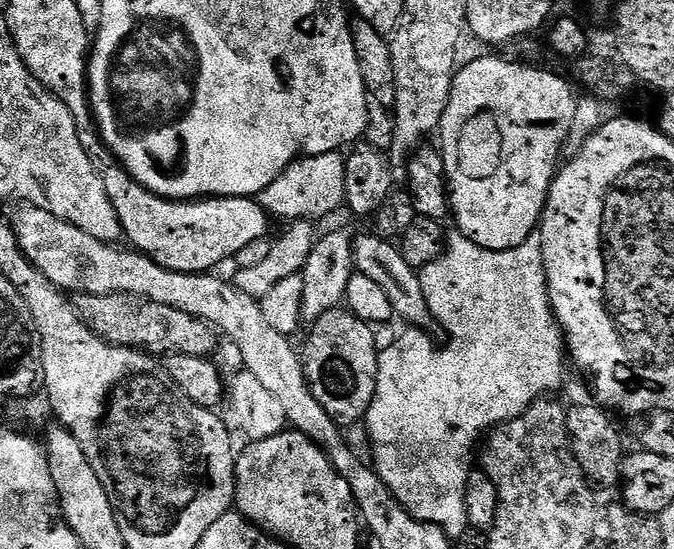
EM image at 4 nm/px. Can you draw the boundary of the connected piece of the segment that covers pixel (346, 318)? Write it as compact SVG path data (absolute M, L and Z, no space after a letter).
M337 308L311 323L309 330L306 348L302 350L302 367L312 396L337 427L361 421L376 389L379 353L373 327L359 321L351 311Z

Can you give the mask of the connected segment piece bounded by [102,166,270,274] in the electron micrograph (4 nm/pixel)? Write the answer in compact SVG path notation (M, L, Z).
M113 166L108 173L103 173L104 188L108 191L108 200L116 211L123 235L135 251L145 255L167 272L191 272L208 274L215 264L223 260L231 261L242 250L255 245L259 236L268 232L269 217L255 199L246 196L226 196L223 198L201 198L199 200L165 200L145 192L139 184L133 182L123 167Z

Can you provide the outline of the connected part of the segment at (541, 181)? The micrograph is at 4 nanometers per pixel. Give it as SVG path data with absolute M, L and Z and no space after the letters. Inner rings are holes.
M484 56L481 58L481 60L472 60L465 66L464 69L462 68L463 67L461 67L459 71L453 75L452 89L448 94L448 101L444 106L444 113L442 114L440 127L438 130L438 137L440 136L438 151L444 160L444 178L446 179L447 203L450 205L450 216L453 216L453 218L456 219L456 224L458 227L460 227L460 231L458 232L461 237L464 237L467 240L473 240L478 246L482 246L486 250L498 250L499 252L502 250L510 250L511 248L516 248L522 242L526 242L528 239L530 239L533 233L537 231L540 217L544 214L544 204L548 200L548 191L552 185L552 179L556 177L556 173L558 171L558 163L556 164L556 159L561 159L562 149L565 145L568 131L570 130L571 116L575 112L575 106L578 100L576 96L572 97L572 88L566 81L563 80L562 77L555 76L555 74L552 72L543 72L543 70L540 68L527 68L527 66L524 64L511 64L511 62L508 60L498 60L494 56Z

